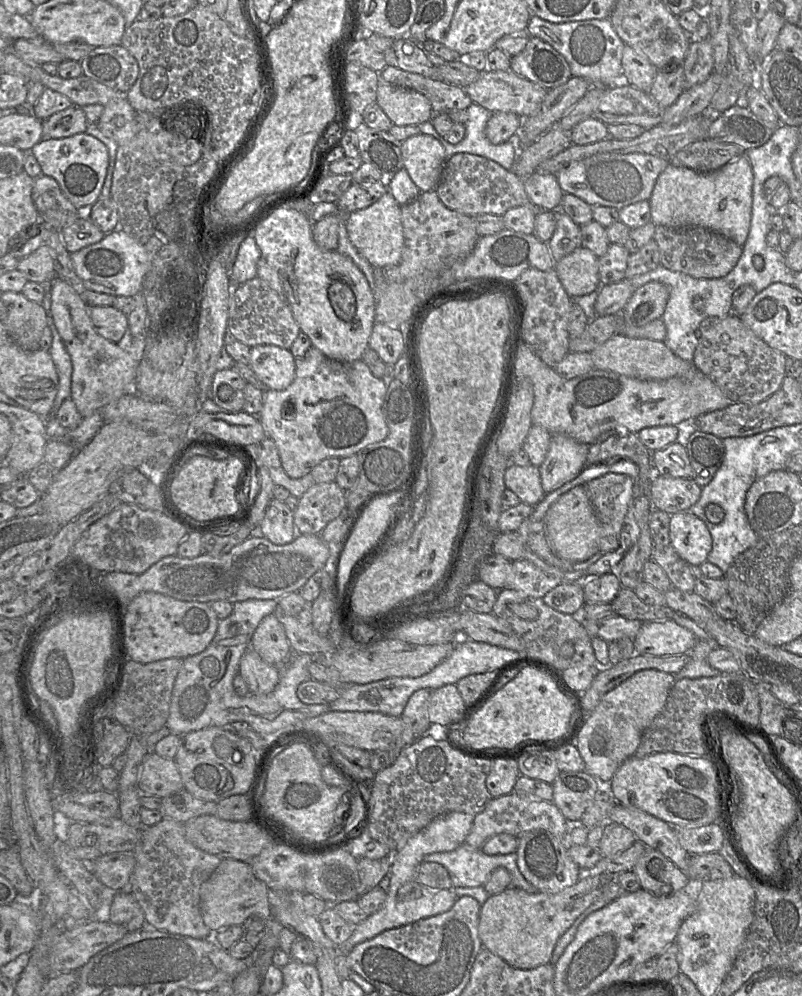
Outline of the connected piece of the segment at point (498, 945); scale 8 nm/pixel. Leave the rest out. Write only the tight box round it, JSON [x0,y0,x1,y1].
[478,873,612,969]

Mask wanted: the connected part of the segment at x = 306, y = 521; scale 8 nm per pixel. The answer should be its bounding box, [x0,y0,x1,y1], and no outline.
[294,481,346,535]

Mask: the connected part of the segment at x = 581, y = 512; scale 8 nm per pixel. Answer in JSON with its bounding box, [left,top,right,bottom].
[545,485,602,562]

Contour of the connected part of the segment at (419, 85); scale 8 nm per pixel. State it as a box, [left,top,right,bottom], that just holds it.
[379,65,473,115]

